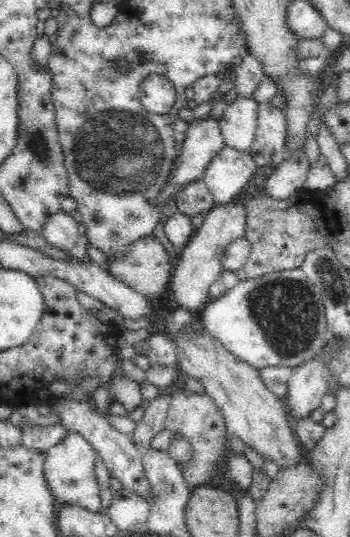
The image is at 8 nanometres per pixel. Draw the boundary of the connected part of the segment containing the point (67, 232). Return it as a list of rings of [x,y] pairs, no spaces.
[[[64,210],[57,211],[53,217],[44,225],[44,229],[40,233],[50,245],[58,249],[67,251],[72,249],[79,242],[78,225],[72,217],[72,213],[64,212]]]

